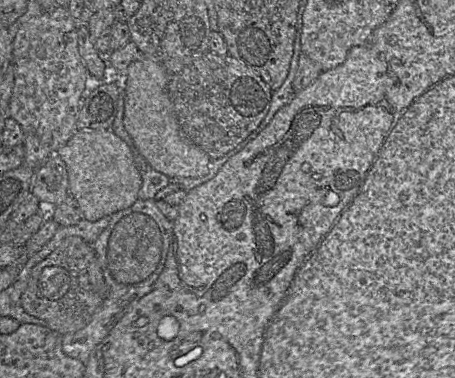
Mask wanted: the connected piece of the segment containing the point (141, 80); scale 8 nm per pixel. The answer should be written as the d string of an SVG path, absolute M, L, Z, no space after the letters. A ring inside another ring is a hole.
M140 54L129 65L127 76L121 78L125 91L124 127L148 164L167 177L205 176L210 157L184 138L167 89L163 64Z

